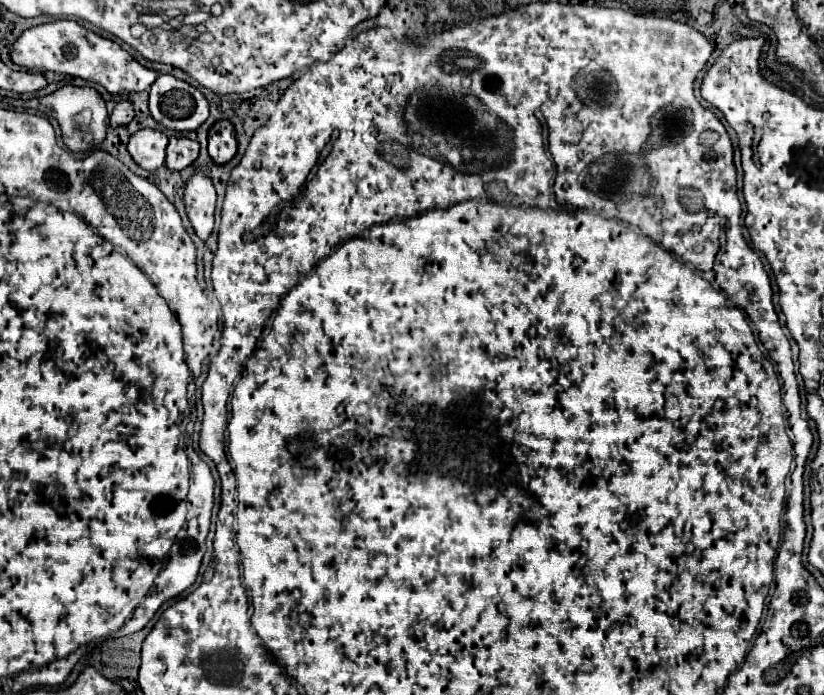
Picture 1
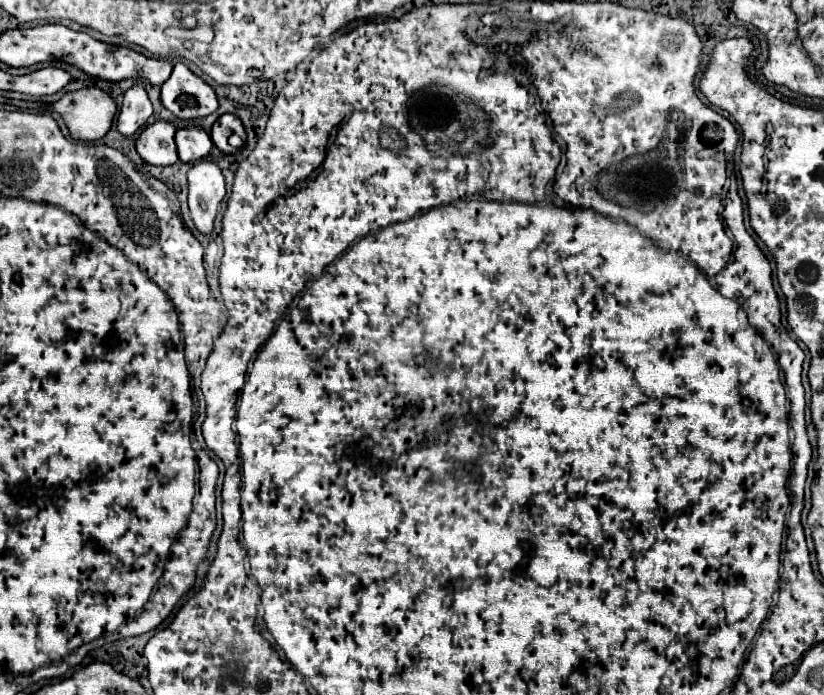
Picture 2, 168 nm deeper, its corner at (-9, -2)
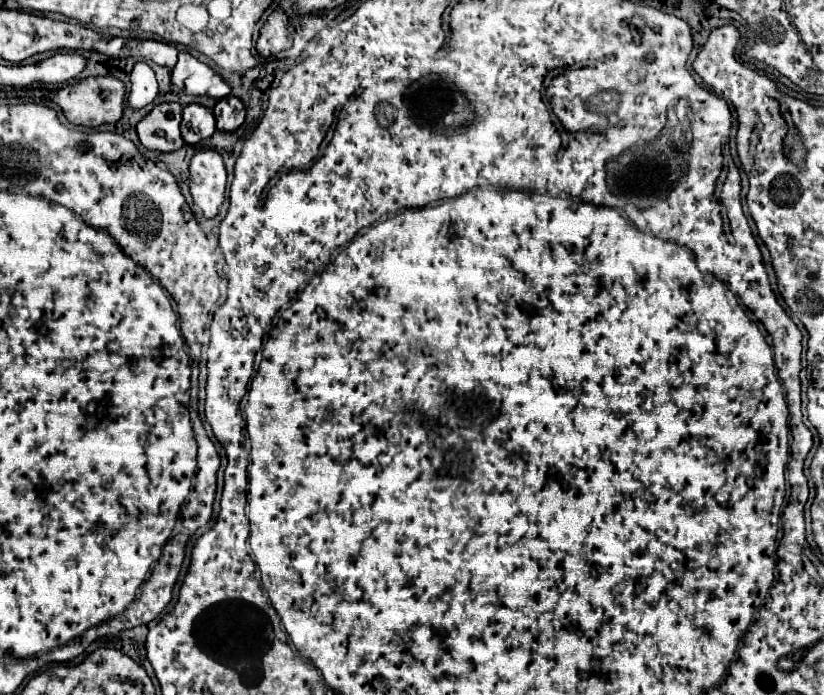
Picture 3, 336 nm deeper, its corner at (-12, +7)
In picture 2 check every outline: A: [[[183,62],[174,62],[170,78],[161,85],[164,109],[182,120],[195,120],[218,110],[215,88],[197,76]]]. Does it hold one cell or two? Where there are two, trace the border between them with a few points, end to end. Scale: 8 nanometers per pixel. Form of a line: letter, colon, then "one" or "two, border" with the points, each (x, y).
A: one

